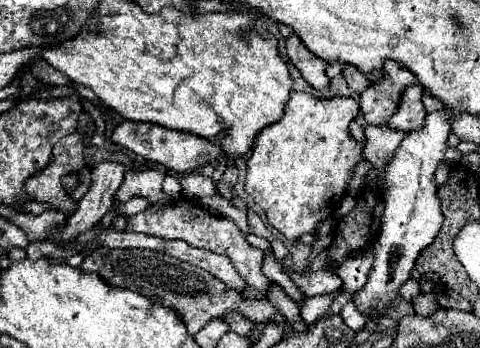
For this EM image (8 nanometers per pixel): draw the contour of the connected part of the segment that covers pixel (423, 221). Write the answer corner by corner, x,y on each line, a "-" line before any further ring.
452,110
432,112
426,116
424,128
418,132
408,132
402,144
398,146
394,158
386,166
386,186
384,186
384,214
382,214
382,226
374,240
374,254
376,262
368,276
368,282
362,290
356,292
354,304
360,312
366,312
370,316
382,314
382,306
392,306
392,300
398,294
398,288
402,282
410,278
410,272
414,268
414,262
418,254
432,244
434,236
438,234
442,226
442,212
440,202
436,198
436,186
434,186
434,170
442,160
460,160
460,152
446,146
446,138
450,134
450,118

